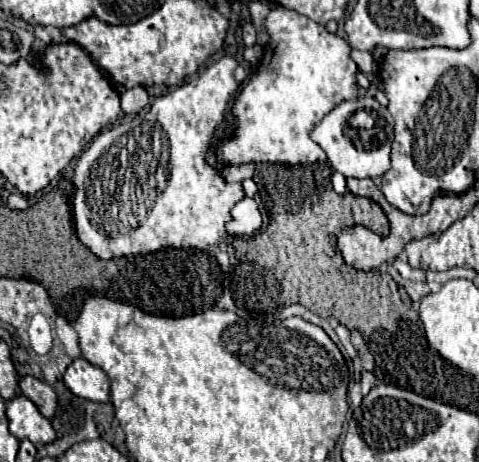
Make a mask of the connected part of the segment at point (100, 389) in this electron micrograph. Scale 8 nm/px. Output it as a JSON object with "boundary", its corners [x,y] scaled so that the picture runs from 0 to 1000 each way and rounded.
{"boundary":[[[161,773],[132,807],[136,833],[173,864],[219,872],[228,868],[228,816],[211,794],[190,790],[182,777]]]}

